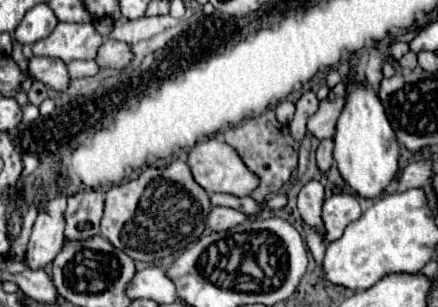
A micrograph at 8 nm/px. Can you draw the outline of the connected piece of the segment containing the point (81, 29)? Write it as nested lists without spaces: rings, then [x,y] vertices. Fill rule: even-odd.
[[[57,23],[53,33],[33,43],[33,55],[45,55],[71,63],[77,59],[95,59],[103,37],[93,23]]]

